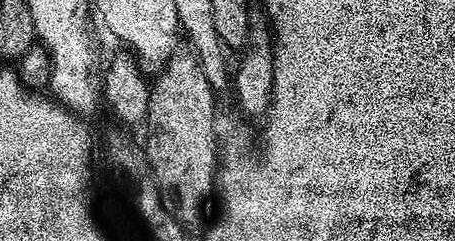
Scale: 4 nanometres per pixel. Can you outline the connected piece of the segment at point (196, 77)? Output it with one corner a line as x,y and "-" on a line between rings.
174,55
159,73
159,81
154,81
149,95
146,116
147,140
144,141
145,156
151,174
162,189
171,190
178,198
176,215
184,225
198,225
201,212
207,196
214,193
217,182
217,140
215,138
215,124
217,112
215,110
215,96
213,85
203,73
203,66
194,55

